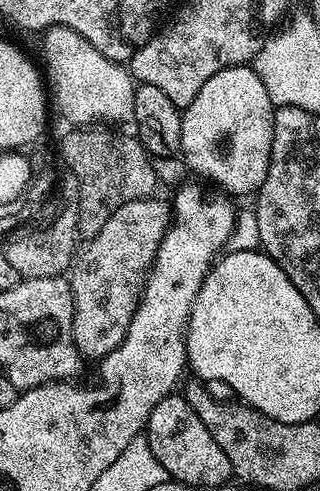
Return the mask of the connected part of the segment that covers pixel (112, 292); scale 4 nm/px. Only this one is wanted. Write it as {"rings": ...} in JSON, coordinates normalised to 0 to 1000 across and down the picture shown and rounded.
{"rings":[[[497,403],[416,405],[378,418],[309,475],[256,497],[216,546],[228,597],[222,676],[263,733],[322,731],[384,699],[403,654],[416,654],[416,637],[447,603],[459,554],[541,444],[538,415]]]}

